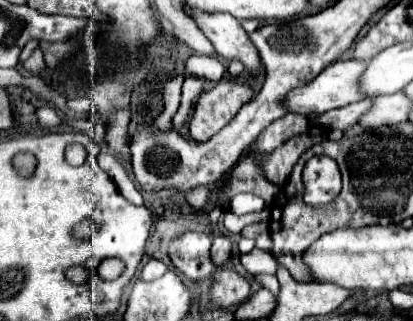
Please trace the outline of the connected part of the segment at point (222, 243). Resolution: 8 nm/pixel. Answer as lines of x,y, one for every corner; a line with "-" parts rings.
215,237
211,246
211,259
215,265
223,265
231,255
231,243
225,237

